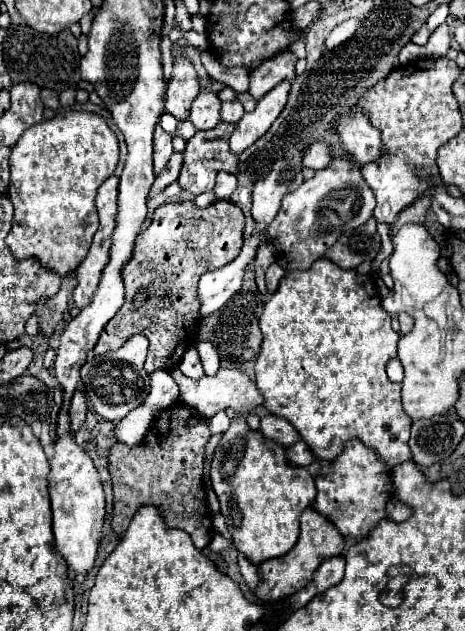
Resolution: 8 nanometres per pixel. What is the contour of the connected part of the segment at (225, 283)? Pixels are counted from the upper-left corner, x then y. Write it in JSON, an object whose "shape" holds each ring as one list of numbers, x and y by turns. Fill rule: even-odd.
{"shape":[[253,233,245,243,237,259,221,269,215,269,211,273,205,273,199,279,199,321,205,321,211,313,219,311,225,301,229,301,239,289,243,281,243,271,245,267,255,259,257,247,263,243,261,233]]}

